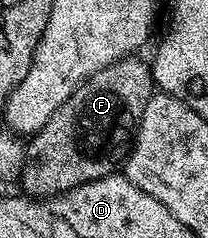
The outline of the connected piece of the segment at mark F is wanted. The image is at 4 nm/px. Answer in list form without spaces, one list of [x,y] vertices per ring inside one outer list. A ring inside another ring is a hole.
[[[132,54],[115,64],[110,64],[105,70],[90,76],[77,90],[45,122],[45,126],[30,137],[25,148],[25,155],[18,173],[17,180],[23,183],[22,191],[31,198],[46,198],[60,196],[63,192],[73,190],[82,184],[100,180],[112,175],[115,168],[126,161],[135,133],[139,131],[141,114],[145,114],[145,106],[149,106],[149,98],[153,94],[151,65],[145,59],[138,60],[138,55]]]

